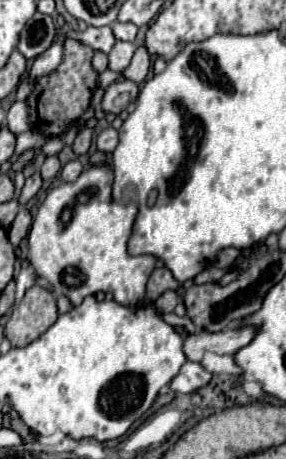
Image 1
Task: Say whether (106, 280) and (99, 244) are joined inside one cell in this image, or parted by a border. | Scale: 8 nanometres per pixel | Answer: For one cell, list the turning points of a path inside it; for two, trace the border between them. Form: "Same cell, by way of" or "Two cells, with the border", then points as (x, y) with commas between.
Same cell, by way of (100, 279)

